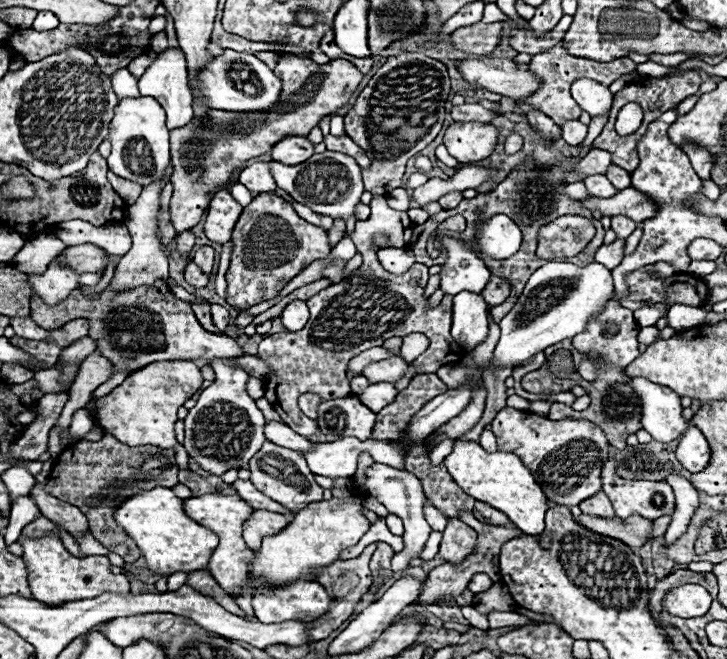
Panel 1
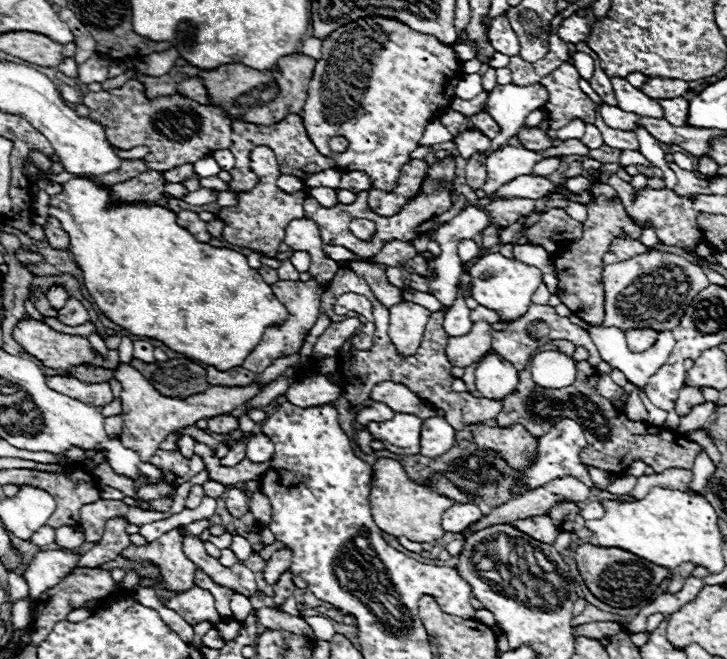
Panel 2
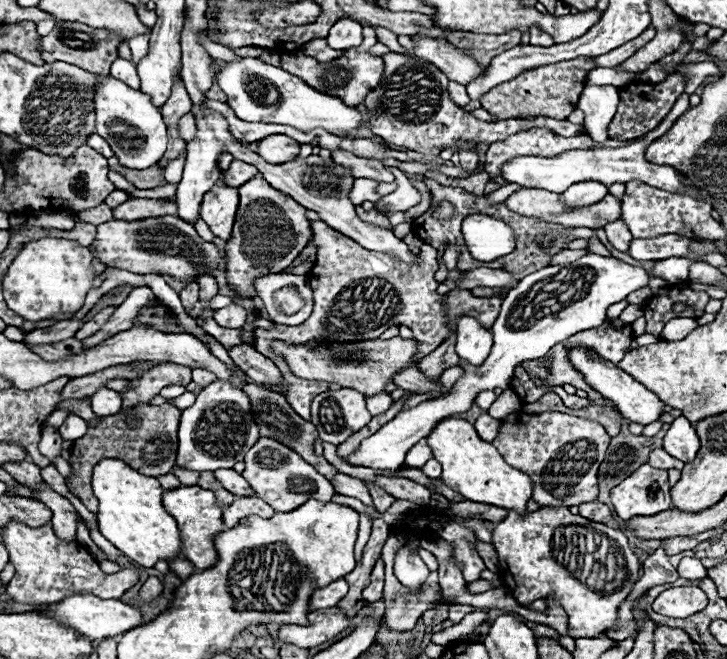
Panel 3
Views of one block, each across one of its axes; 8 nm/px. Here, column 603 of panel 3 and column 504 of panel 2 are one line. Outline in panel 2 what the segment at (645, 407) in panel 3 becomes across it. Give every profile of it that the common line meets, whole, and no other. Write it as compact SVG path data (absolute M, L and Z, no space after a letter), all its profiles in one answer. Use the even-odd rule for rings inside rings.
M492 352L480 358L474 376L476 376L476 390L482 392L484 398L502 400L506 394L514 392L518 384L518 370Z

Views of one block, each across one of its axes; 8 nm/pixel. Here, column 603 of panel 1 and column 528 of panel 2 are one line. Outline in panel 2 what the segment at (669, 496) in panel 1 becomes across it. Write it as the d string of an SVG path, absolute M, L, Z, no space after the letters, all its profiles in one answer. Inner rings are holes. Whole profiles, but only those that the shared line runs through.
M562 418L558 420L540 440L538 440L538 460L536 464L532 464L528 470L526 470L526 476L524 480L528 482L528 490L534 490L554 478L560 478L560 476L574 476L582 482L586 482L586 486L594 488L592 480L590 480L590 474L588 474L588 466L584 466L580 462L580 452L586 448L586 436L584 436L584 430L580 424L576 424L574 420L570 418Z

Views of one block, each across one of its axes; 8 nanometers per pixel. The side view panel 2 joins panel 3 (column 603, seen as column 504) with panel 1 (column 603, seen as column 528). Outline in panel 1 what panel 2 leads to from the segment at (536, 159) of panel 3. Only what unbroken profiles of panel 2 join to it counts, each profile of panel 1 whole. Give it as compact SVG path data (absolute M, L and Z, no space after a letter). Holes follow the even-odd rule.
M592 148L580 162L578 166L570 172L572 180L584 180L592 174L606 174L608 166L612 164L610 160L610 152L600 150L600 148Z

